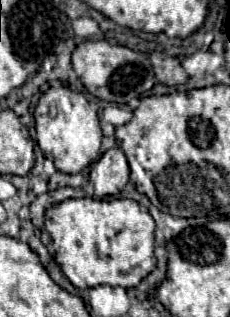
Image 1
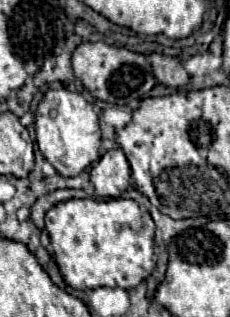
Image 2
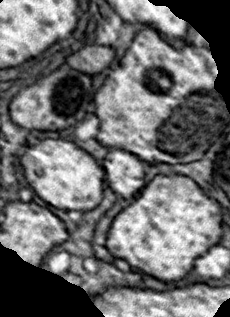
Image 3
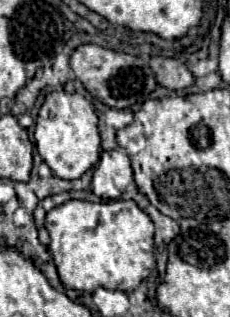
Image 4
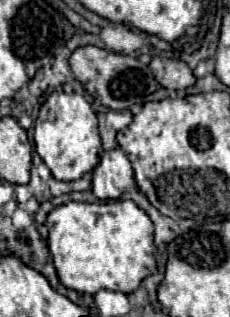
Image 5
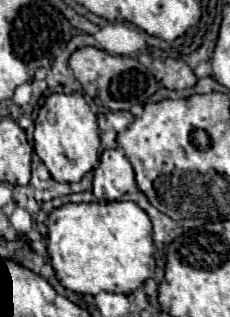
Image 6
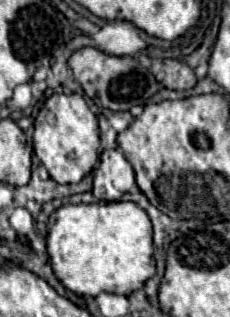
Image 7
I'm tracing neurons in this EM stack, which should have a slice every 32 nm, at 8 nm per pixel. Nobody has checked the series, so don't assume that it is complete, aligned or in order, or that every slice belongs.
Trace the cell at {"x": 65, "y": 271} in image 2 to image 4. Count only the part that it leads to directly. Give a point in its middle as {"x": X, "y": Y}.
{"x": 108, "y": 245}

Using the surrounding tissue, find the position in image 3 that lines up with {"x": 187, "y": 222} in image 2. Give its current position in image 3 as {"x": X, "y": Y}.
{"x": 211, "y": 152}

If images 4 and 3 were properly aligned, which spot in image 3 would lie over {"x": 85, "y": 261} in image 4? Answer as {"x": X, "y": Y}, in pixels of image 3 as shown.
{"x": 167, "y": 252}

